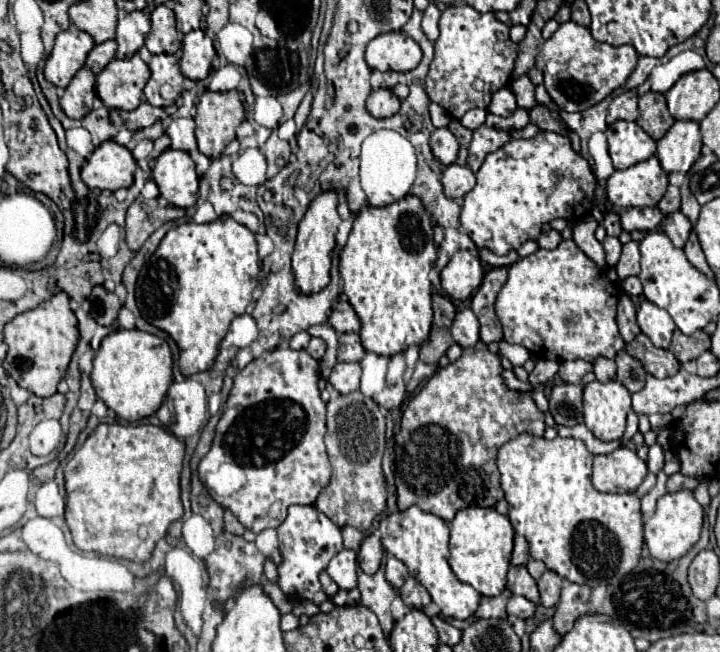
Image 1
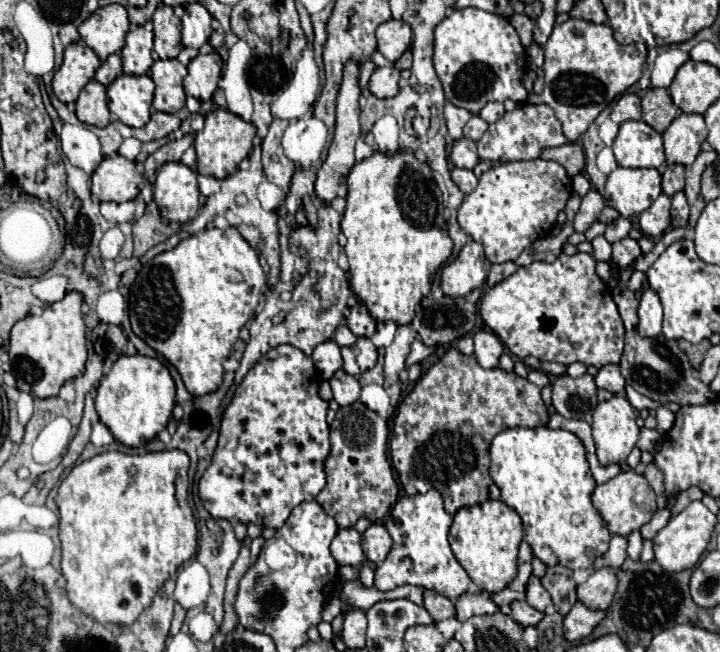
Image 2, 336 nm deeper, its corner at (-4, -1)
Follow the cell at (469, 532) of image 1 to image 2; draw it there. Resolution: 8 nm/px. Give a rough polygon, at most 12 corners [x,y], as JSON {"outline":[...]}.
{"outline":[[502,501],[454,515],[458,563],[488,593],[516,577],[524,529]]}

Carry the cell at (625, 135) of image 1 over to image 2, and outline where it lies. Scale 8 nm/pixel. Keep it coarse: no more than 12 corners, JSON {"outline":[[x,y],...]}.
{"outline":[[622,123],[612,149],[620,167],[660,167],[662,135]]}

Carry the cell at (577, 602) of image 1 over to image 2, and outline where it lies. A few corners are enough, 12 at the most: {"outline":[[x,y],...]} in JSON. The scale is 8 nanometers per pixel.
{"outline":[[610,567],[590,573],[576,587],[578,601],[592,611],[606,611],[616,593]]}

